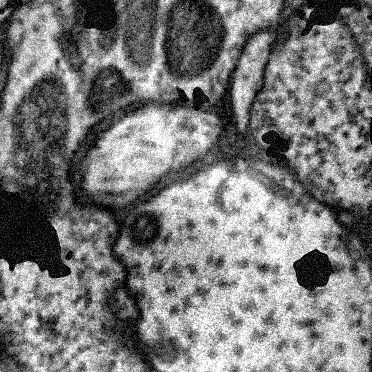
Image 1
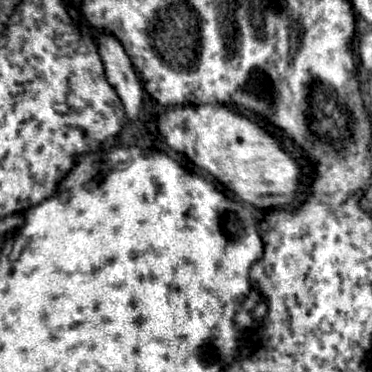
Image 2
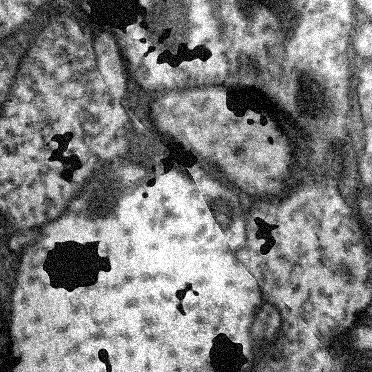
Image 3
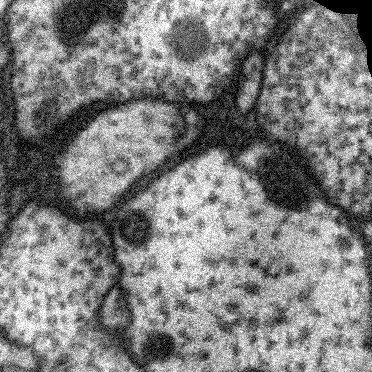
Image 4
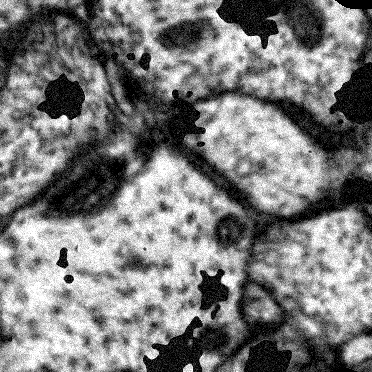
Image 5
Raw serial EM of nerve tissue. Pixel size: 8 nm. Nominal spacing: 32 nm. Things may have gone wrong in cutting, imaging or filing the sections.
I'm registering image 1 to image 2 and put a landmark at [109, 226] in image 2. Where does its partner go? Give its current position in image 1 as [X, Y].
[262, 234]

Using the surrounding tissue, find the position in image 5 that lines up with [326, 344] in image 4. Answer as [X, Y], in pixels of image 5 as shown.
[45, 339]

